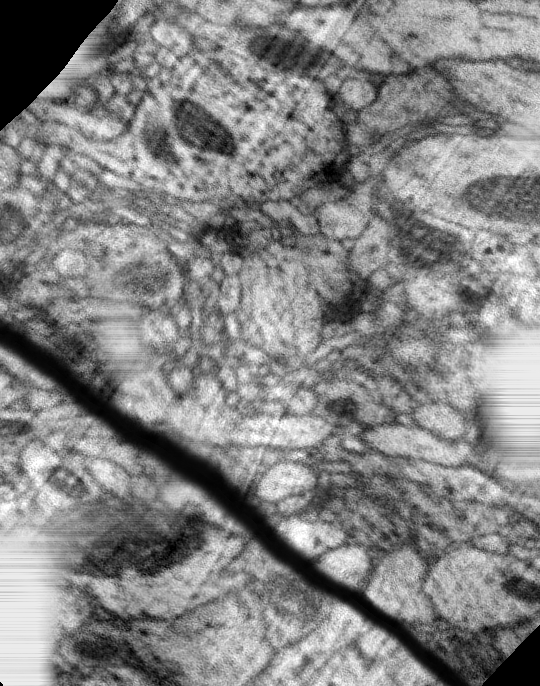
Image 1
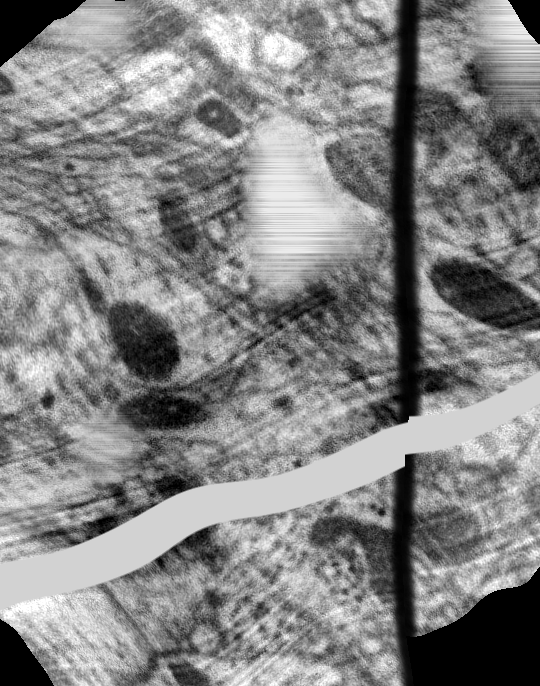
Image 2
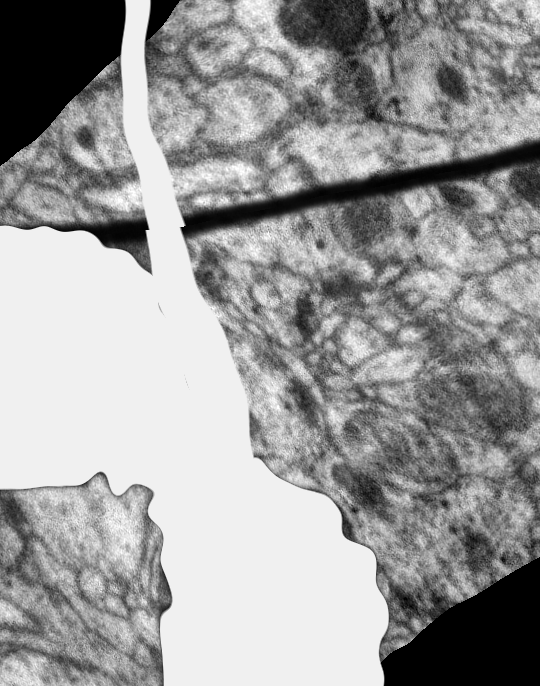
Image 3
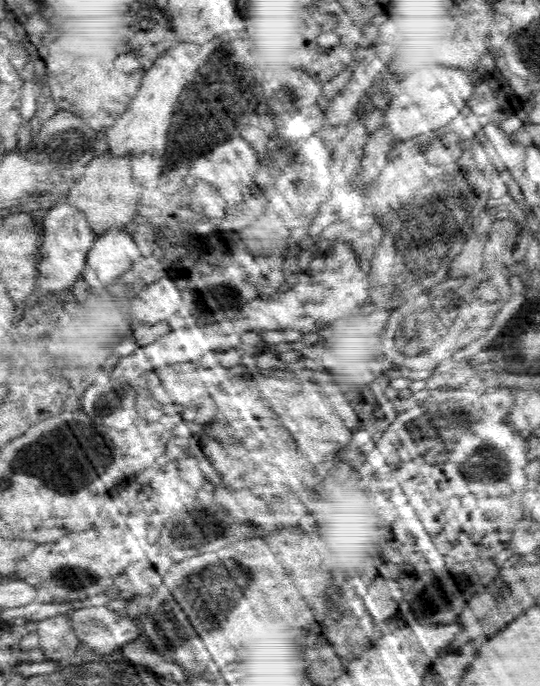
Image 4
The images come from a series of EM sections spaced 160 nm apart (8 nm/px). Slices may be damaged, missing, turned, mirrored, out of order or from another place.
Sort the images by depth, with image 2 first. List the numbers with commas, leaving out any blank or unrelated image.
2, 1, 4, 3

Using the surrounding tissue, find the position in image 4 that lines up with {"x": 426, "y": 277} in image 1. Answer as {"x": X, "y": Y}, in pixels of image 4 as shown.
{"x": 191, "y": 499}

